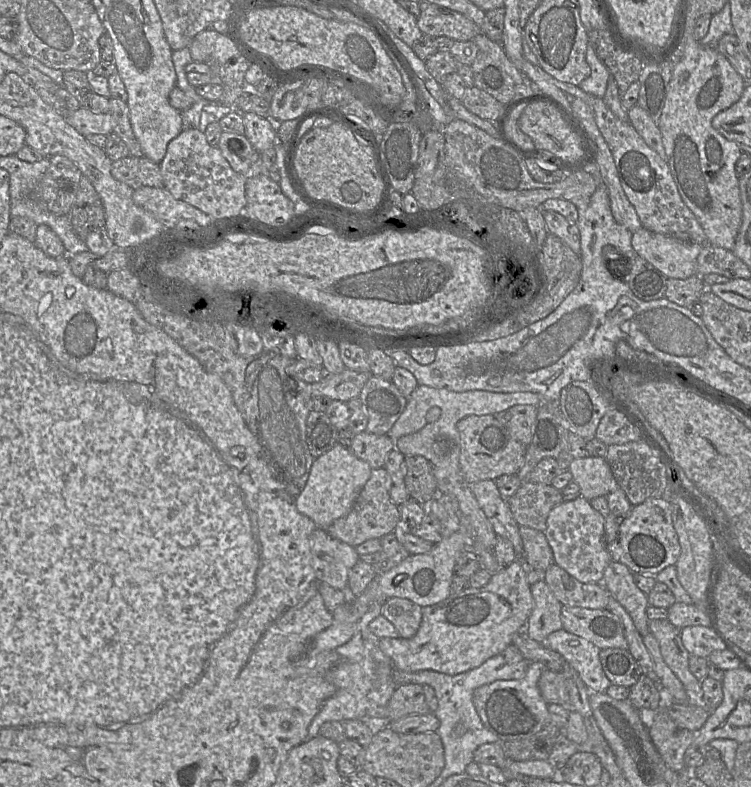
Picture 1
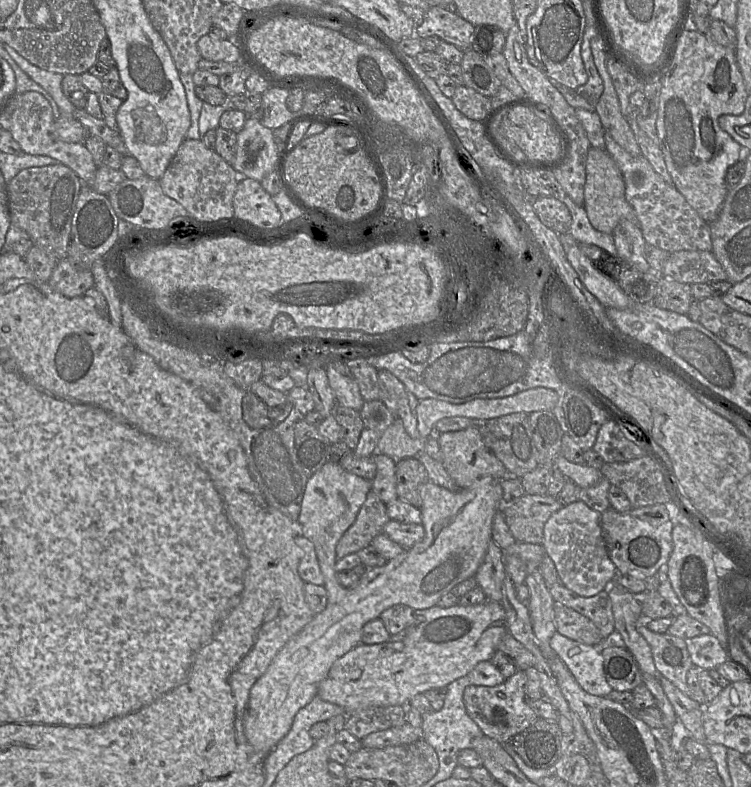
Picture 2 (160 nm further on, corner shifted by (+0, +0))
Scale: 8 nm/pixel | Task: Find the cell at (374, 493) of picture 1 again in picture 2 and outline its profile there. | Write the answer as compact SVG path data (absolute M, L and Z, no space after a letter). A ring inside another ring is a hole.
M370 490L355 521L337 542L337 559L369 546L377 535L383 533L389 520L386 504Z

